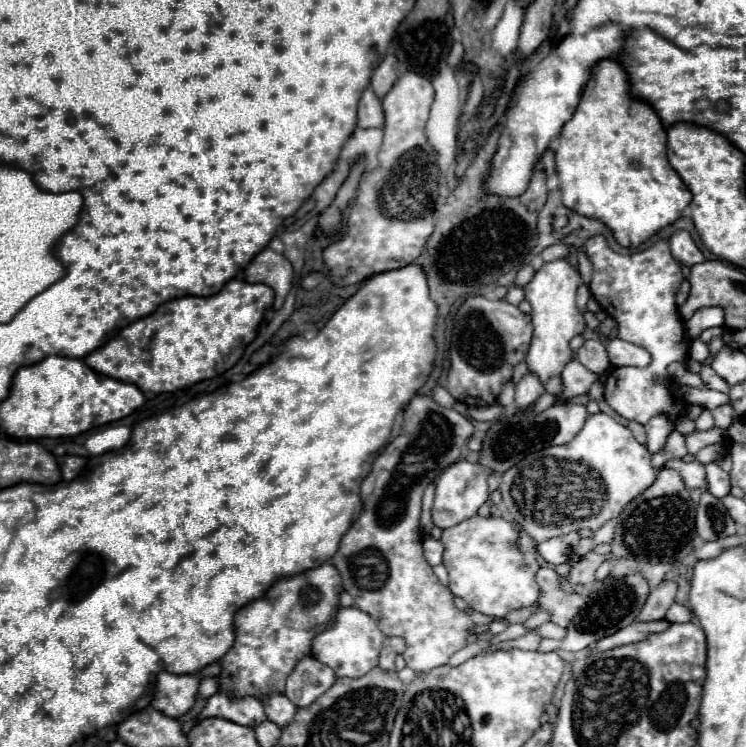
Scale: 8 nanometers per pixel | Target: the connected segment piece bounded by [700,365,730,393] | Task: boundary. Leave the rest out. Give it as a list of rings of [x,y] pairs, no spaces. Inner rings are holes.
[[[701,366],[700,376],[708,388],[724,393],[729,392],[730,386],[715,373],[711,366]]]

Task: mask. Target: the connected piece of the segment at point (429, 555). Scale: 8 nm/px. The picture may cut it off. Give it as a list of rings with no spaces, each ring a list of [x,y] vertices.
[[[425,537],[423,539],[423,553],[429,565],[439,565],[443,559],[443,545],[441,541],[433,539],[433,537]]]

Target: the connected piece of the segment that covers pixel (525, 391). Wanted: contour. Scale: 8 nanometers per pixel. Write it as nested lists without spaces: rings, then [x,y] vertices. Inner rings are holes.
[[[527,373],[515,387],[515,405],[519,409],[531,407],[537,401],[537,397],[541,397],[543,393],[545,393],[545,387],[541,385],[541,381],[533,373]]]

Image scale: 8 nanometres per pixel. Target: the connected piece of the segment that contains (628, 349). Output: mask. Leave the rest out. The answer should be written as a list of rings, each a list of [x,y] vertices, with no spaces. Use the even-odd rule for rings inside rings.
[[[611,339],[607,343],[607,353],[609,353],[609,363],[615,367],[623,367],[623,365],[631,365],[631,367],[645,367],[651,363],[651,355],[647,353],[647,349],[627,343],[623,339]]]

